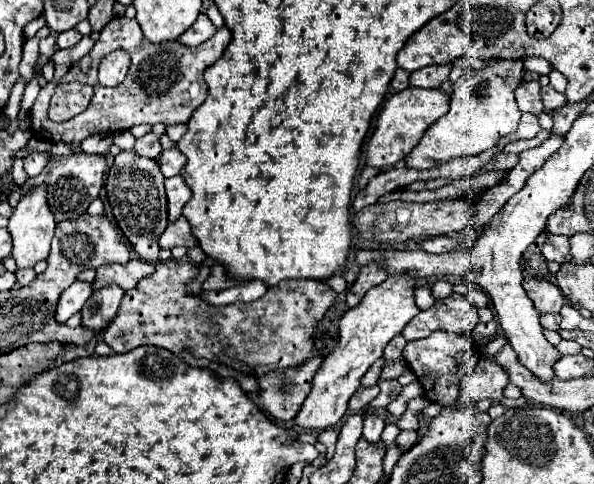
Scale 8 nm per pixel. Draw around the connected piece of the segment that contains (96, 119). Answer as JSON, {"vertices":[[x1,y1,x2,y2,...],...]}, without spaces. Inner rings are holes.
{"vertices":[[116,16,104,26,94,48,82,60,72,64,68,74,62,78,66,82,78,80,78,82,90,84,94,88,90,106,84,112,80,112,78,116,74,116,72,120,52,122,48,118,48,104,50,104,52,92,58,84,56,80,52,80,40,90,36,102,30,110,32,112,32,116,30,116,32,132,40,138,50,140,50,142,64,140,70,146,74,146,76,152,80,152,82,150,80,142,92,134,114,134,114,132,128,130,134,124,152,124,154,126,158,122,164,122,164,124,188,122,192,112,206,100,208,88,206,88,202,74,212,62,216,62,222,56,224,48,230,42,230,36,232,34,230,34,228,26,222,26,216,30,216,34,210,40,206,40,204,44,194,46,194,48,188,48,176,40,164,42,164,44,152,44,150,40,144,40,144,34,140,32,140,24,134,18,130,20,126,16,120,16,120,18],[114,50,126,50,130,56,130,68,128,68,126,80,124,80,124,84,118,84,116,88,100,88,98,80,96,80,98,64,104,56,108,56]]}

